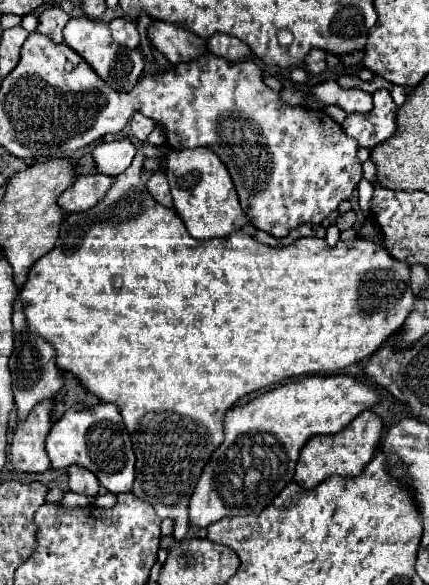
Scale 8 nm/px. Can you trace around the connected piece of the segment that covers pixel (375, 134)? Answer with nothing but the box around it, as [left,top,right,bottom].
[342,89,396,149]

